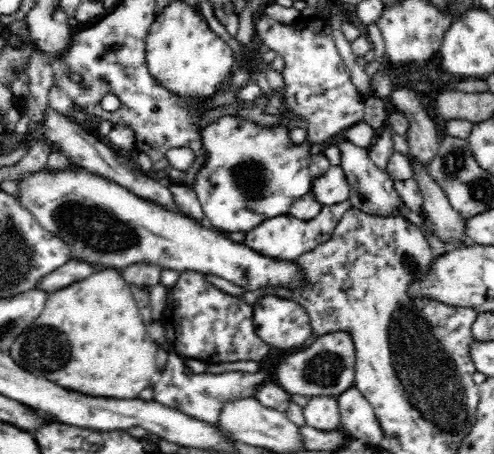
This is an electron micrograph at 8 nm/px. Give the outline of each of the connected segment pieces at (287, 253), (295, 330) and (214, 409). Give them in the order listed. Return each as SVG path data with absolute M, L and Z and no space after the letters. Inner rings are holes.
M349 200L340 204L323 206L320 214L312 220L299 220L294 216L283 215L275 218L264 220L264 223L252 228L252 231L246 233L243 244L246 244L252 251L262 255L270 256L272 259L282 259L296 261L298 257L303 256L306 252L311 252L325 241L331 240L336 226L339 224L341 217L351 208Z
M266 295L252 308L256 334L270 347L301 347L313 332L309 315L294 300Z
M171 351L167 359L166 368L154 380L152 387L153 399L160 404L179 410L192 418L202 420L208 424L218 425L220 412L228 400L236 398L248 398L254 396L256 390L268 382L272 376L265 371L259 370L256 373L242 371L231 371L219 374L202 373L191 375L184 373L185 361L177 353Z

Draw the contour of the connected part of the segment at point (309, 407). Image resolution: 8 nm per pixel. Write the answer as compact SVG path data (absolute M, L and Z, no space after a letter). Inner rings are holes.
M313 396L310 397L303 408L306 425L323 431L338 430L339 410L337 396Z

